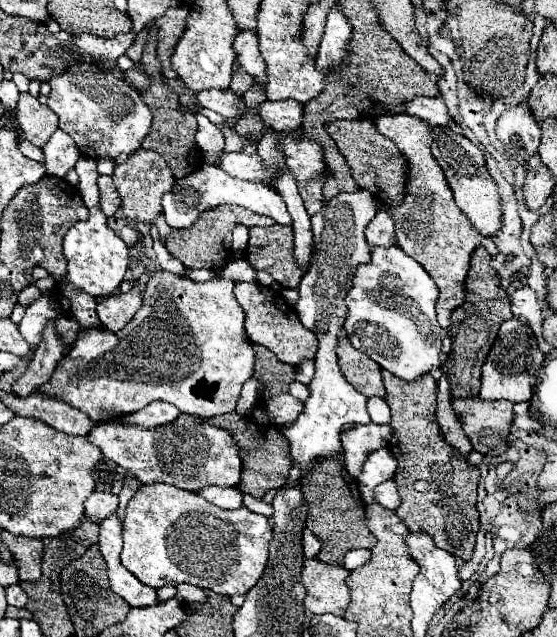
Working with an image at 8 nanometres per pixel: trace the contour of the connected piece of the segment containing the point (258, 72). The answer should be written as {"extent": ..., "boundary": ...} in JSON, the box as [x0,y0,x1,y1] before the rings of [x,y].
{"extent":[235,32,267,86],"boundary":[[[239,32],[235,40],[235,52],[237,52],[237,62],[243,66],[247,74],[251,74],[257,82],[263,86],[267,84],[267,70],[265,70],[265,60],[259,52],[259,42],[257,42],[255,32]]]}

